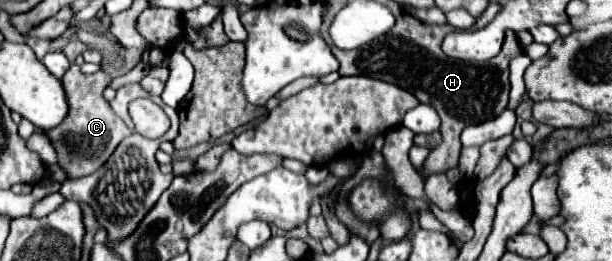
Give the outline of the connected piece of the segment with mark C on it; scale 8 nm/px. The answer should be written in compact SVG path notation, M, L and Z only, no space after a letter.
M71 59L71 67L63 75L63 87L67 91L69 101L69 115L59 127L45 133L59 153L59 165L67 171L71 179L95 173L113 155L117 145L131 133L131 129L111 111L109 103L103 97L103 91L109 81L111 77L103 71L97 71L95 75L83 75L75 59Z

